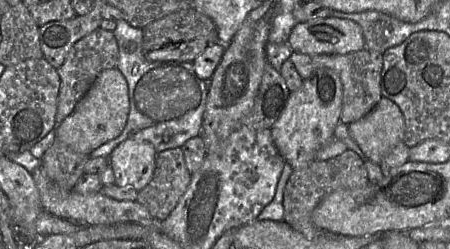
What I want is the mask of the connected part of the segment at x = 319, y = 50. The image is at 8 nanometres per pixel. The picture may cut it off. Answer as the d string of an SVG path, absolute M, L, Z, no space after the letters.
M336 17L298 22L287 43L293 51L309 55L346 55L365 48L361 27L352 20Z

